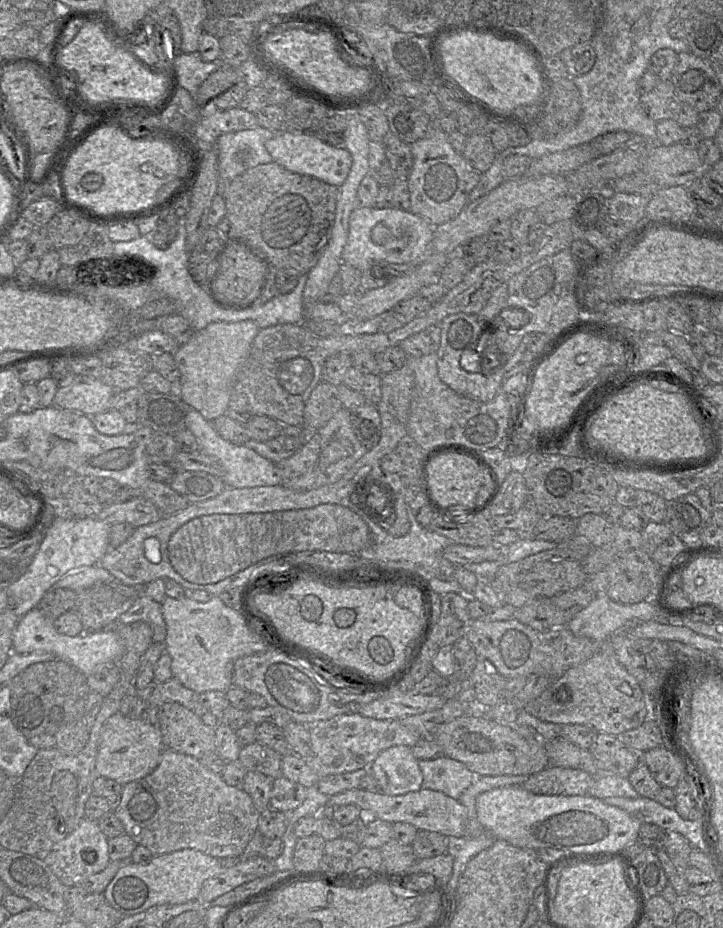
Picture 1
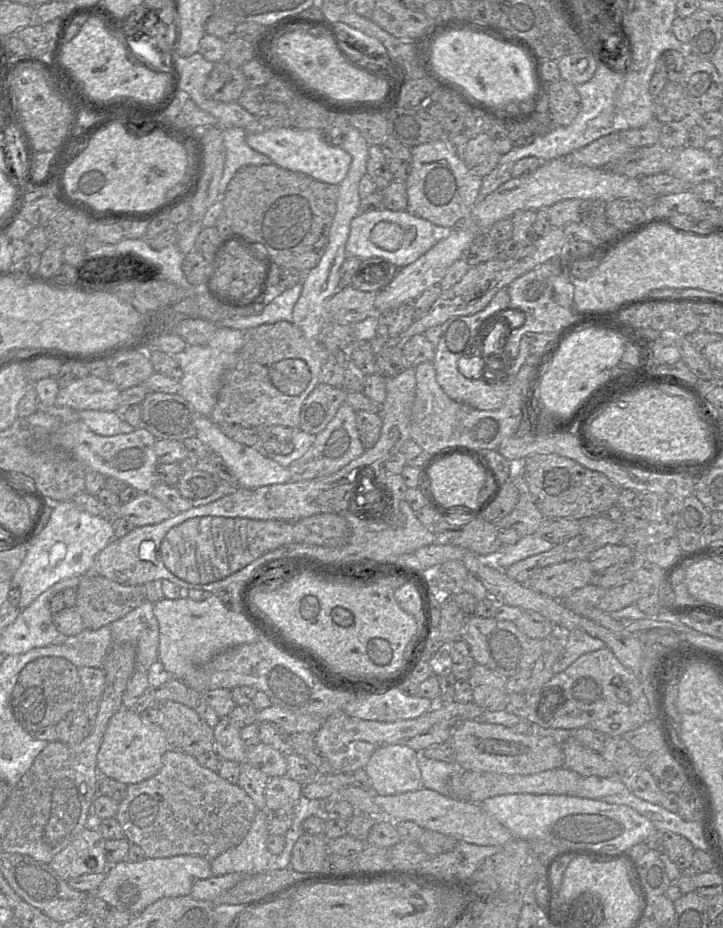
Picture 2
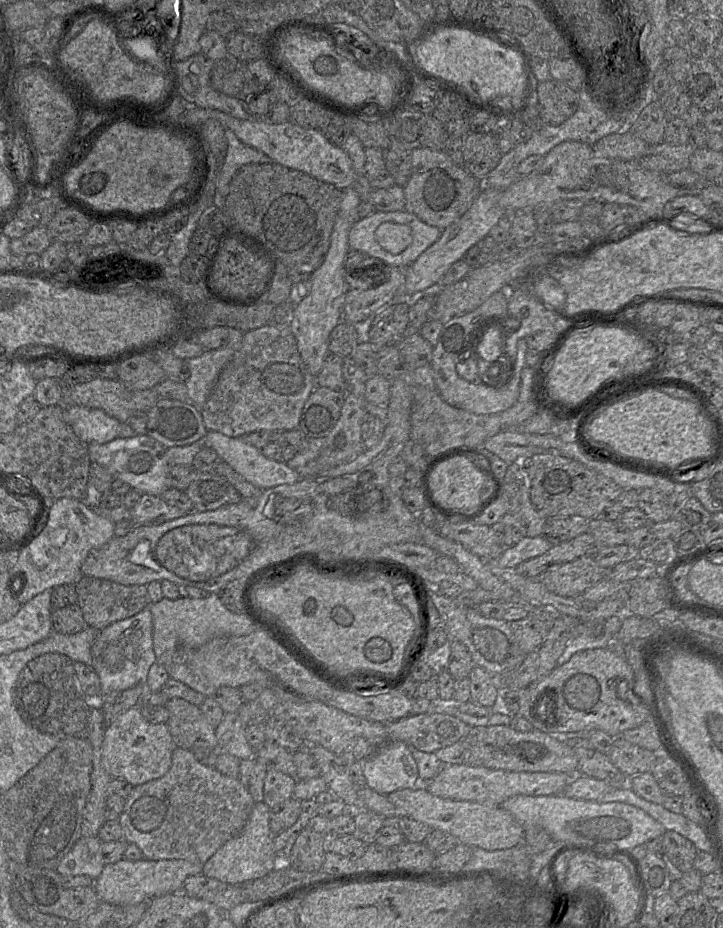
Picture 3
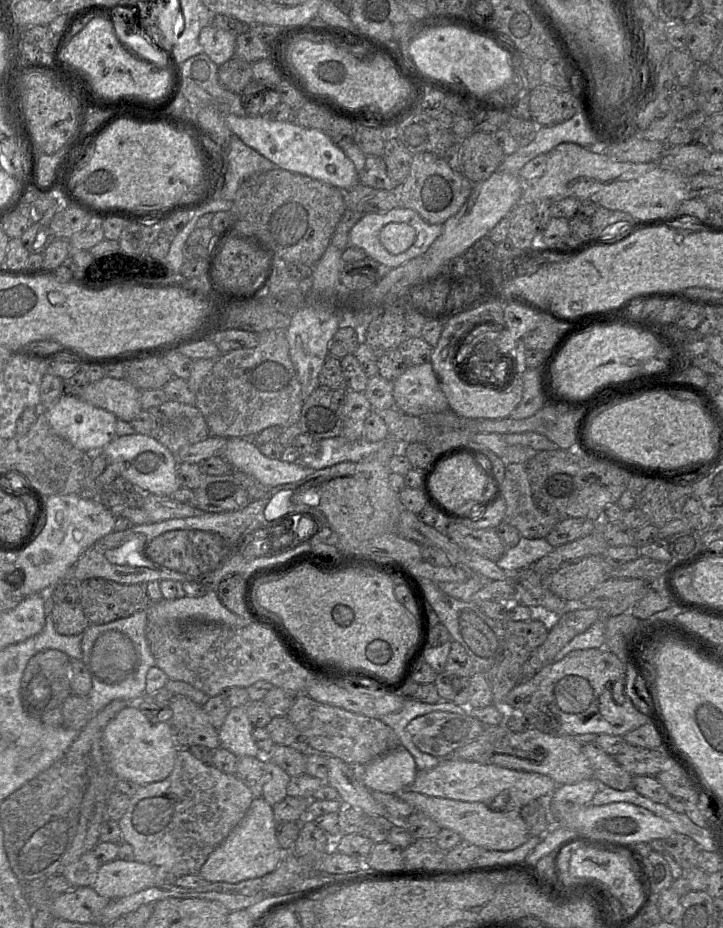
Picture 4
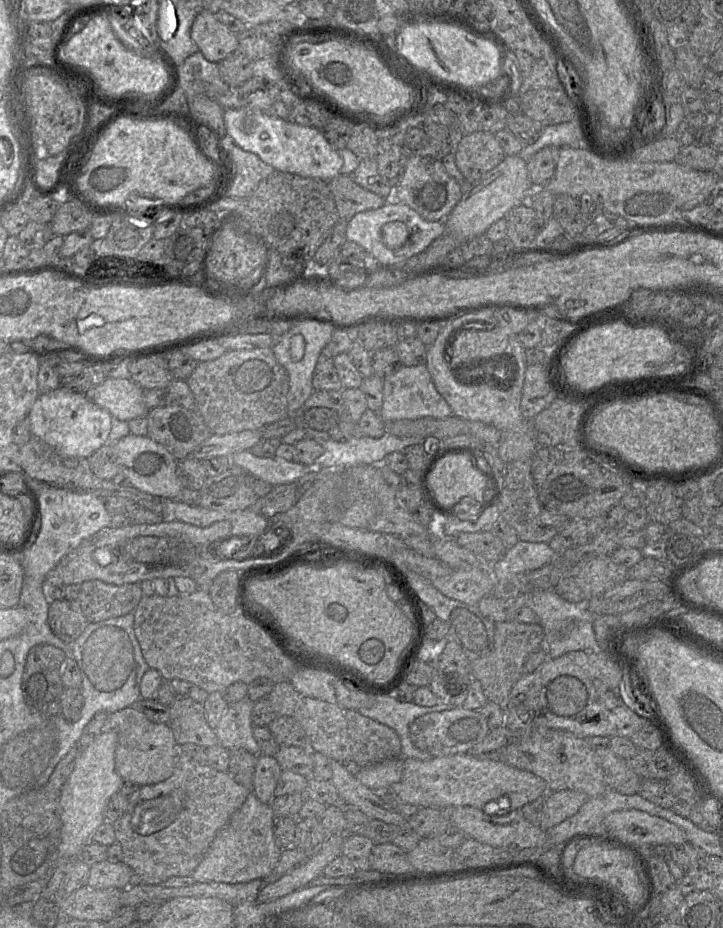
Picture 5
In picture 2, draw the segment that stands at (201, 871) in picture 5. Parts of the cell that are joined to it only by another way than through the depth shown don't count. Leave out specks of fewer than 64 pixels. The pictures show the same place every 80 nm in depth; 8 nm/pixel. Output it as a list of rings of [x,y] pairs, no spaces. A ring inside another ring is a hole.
[[[258,810],[245,838],[237,846],[223,852],[210,862],[213,876],[241,873],[253,876],[273,865],[273,856],[267,848],[267,810]]]

